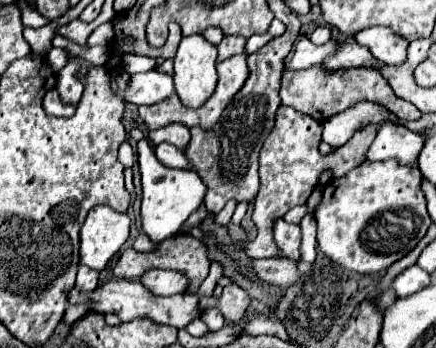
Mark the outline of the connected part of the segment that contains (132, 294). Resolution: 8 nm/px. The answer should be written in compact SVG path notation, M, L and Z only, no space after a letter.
M211 263L211 269L209 269L209 275L207 279L201 283L201 287L195 291L195 293L179 293L179 295L171 295L171 297L157 297L153 295L149 289L143 287L143 283L139 281L125 281L125 279L111 279L103 285L99 285L93 293L83 293L79 291L77 287L69 289L67 291L67 301L73 303L73 305L79 305L79 303L89 303L89 311L91 313L101 313L101 315L107 315L107 313L113 313L117 315L121 321L133 321L133 319L141 319L141 317L147 317L147 319L153 319L153 323L161 323L161 325L171 325L175 329L183 329L187 327L193 319L197 319L201 315L201 309L199 309L199 301L203 297L209 297L215 289L215 281L221 277L221 265L219 263Z

